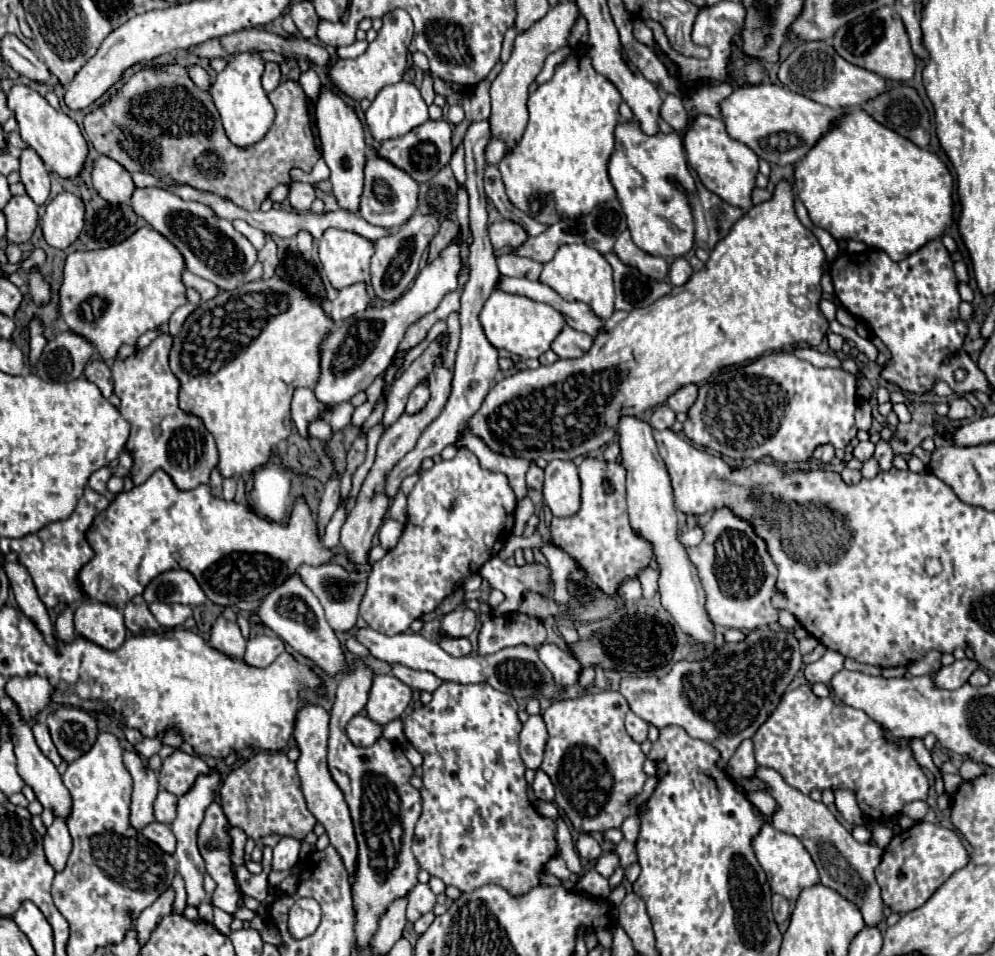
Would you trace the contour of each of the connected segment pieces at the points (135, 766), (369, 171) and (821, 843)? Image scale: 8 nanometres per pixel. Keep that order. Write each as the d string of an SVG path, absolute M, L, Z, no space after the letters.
M134 751L124 753L124 765L126 765L126 769L130 771L130 775L134 779L130 821L136 829L144 829L144 825L154 821L152 803L158 795L158 777L152 769L148 769L142 763L142 759Z
M368 147L364 167L364 191L360 197L360 217L384 229L398 229L416 211L416 199L418 183L408 173L404 173L390 161L382 159L376 147Z
M758 765L754 777L766 785L764 791L770 793L778 803L778 809L770 817L774 829L796 835L802 841L802 845L806 847L806 851L810 853L812 861L816 863L818 873L820 873L820 883L830 889L836 889L840 895L844 895L850 901L854 901L856 905L860 905L866 925L868 927L876 925L884 917L880 887L876 885L876 879L874 879L874 869L880 863L882 849L878 849L876 845L858 843L850 835L850 831L828 811L828 807L824 803L818 803L818 801L810 799L808 795L800 793L798 789L790 787L776 769Z

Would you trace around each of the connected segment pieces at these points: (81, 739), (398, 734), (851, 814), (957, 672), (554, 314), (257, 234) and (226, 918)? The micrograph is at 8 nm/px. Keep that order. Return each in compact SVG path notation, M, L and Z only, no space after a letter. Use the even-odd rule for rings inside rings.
M58 707L52 711L48 715L48 729L60 757L66 763L72 763L88 753L98 737L96 719L76 707Z
M394 719L390 721L386 727L384 727L384 737L400 747L404 747L408 741L406 741L406 735L404 735L404 723L402 719Z
M844 789L836 791L836 809L840 811L840 815L850 825L864 825L864 815L860 813L860 809L856 805L856 795L854 793L848 793Z
M970 659L954 661L948 667L940 667L932 681L938 689L958 689L968 681L968 677L974 669L978 669L976 661L970 661Z
M496 289L484 303L484 309L480 313L480 323L484 327L488 341L496 349L506 349L508 353L520 359L530 359L530 357L538 359L542 353L550 349L552 341L560 335L560 331L566 325L566 319L560 311L556 311L548 303L538 303L524 295L512 295Z
M234 221L234 227L236 227L240 233L244 233L256 249L262 249L262 247L264 247L264 243L266 243L266 235L264 235L260 229L254 229L254 227L246 225L244 221Z
M212 907L212 909L214 909L214 927L216 927L220 933L230 935L230 933L232 933L232 931L230 931L232 917L230 917L228 913L224 913L222 909L218 909L218 907Z

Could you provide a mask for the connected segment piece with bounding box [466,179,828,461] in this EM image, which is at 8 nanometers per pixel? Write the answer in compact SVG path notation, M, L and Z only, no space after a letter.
M782 179L776 183L776 189L772 193L772 199L754 205L742 219L738 219L730 233L720 239L716 243L716 247L710 253L710 259L706 263L706 267L698 273L694 273L684 285L680 287L672 287L670 295L662 297L660 301L644 307L644 309L632 309L632 311L614 311L614 315L606 321L604 331L596 335L592 349L580 357L580 359L558 359L554 365L542 365L538 369L524 369L524 371L516 371L510 377L504 377L500 381L496 381L492 385L492 389L488 391L486 399L482 401L482 407L476 411L476 415L472 415L466 423L466 429L480 437L494 453L502 453L506 457L522 457L528 461L536 461L538 457L546 459L546 461L554 461L554 459L576 459L580 455L586 455L588 451L600 449L606 443L610 443L616 435L618 429L618 421L624 415L630 417L642 417L644 411L654 409L662 403L666 403L666 399L676 393L680 387L688 385L688 383L700 383L704 379L708 379L714 371L728 367L728 365L738 365L738 363L746 363L746 361L754 361L758 357L762 357L764 353L772 353L778 351L784 345L792 345L792 343L800 343L800 341L822 341L828 333L828 321L824 319L822 311L818 309L820 303L820 277L822 277L822 263L824 263L824 251L820 249L818 239L814 237L812 231L808 231L800 219L796 217L794 211L794 191L792 191L792 183Z

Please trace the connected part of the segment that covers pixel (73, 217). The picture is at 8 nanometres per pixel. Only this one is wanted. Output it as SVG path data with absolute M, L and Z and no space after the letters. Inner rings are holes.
M62 191L48 205L42 217L42 231L48 245L66 249L84 227L84 203L74 193Z

